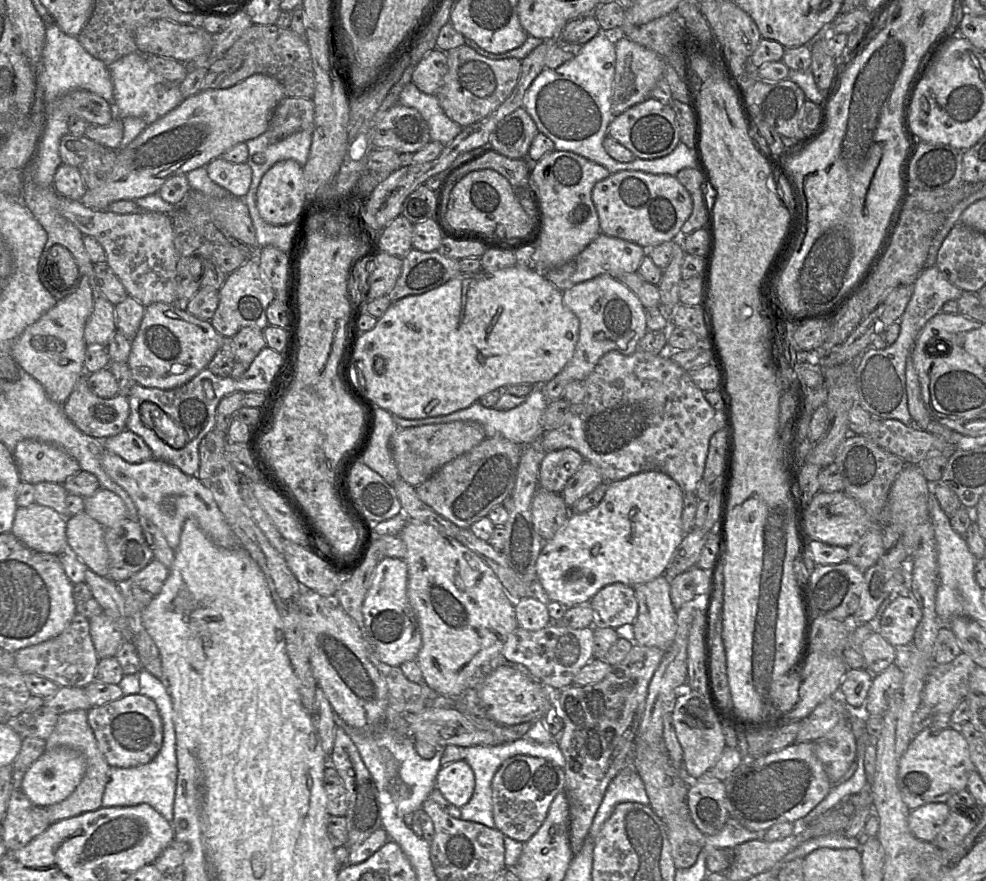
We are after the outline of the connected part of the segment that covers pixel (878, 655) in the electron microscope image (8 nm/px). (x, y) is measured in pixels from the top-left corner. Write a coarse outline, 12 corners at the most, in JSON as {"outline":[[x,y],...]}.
{"outline":[[879,633],[861,645],[866,670],[876,675],[898,658]]}

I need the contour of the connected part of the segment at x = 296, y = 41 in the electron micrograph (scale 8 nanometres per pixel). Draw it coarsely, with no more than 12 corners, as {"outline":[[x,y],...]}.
{"outline":[[252,24],[223,56],[243,56],[222,80],[253,74],[282,84],[286,97],[312,99],[308,44],[290,28]]}

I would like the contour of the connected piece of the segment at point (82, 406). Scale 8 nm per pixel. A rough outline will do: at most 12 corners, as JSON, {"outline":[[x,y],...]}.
{"outline":[[84,374],[63,404],[83,433],[126,429],[128,397],[101,398]]}

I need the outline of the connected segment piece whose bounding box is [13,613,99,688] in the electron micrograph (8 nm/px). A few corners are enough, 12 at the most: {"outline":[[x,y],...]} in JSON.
{"outline":[[75,614],[47,641],[13,653],[15,667],[84,688],[99,661],[89,619]]}

